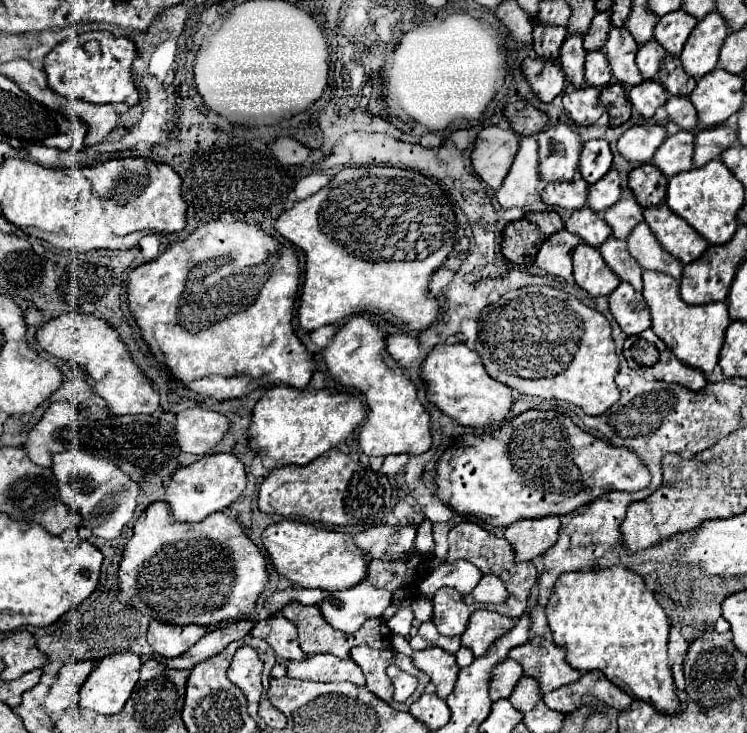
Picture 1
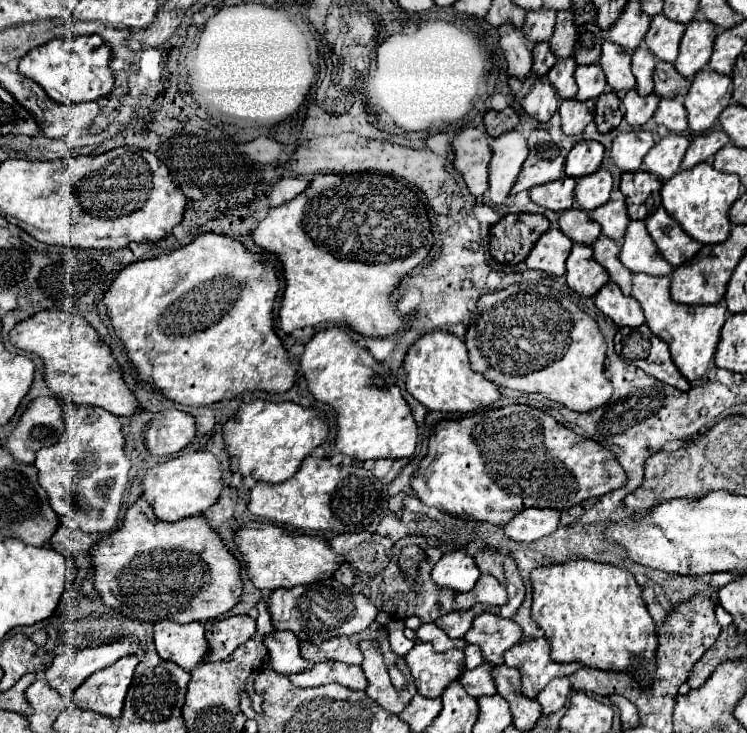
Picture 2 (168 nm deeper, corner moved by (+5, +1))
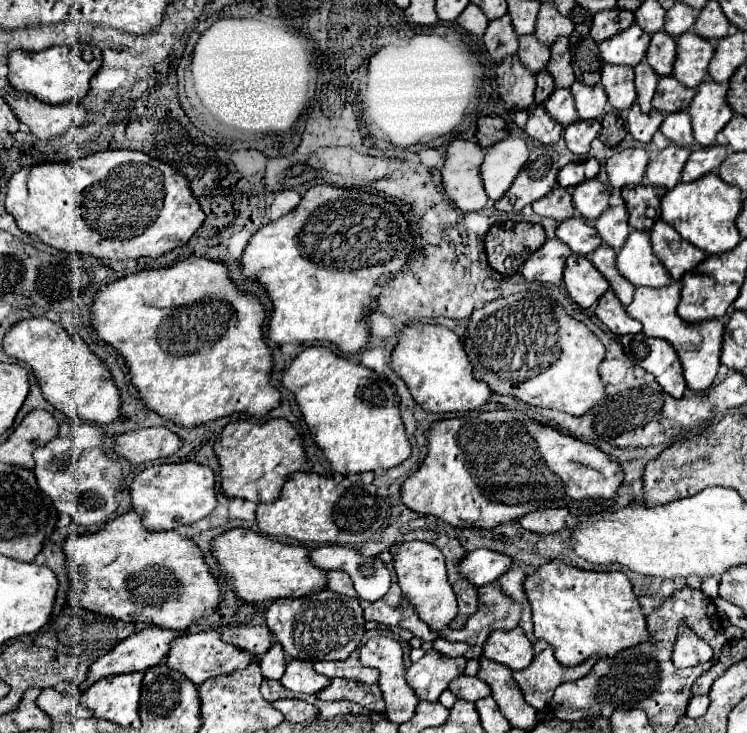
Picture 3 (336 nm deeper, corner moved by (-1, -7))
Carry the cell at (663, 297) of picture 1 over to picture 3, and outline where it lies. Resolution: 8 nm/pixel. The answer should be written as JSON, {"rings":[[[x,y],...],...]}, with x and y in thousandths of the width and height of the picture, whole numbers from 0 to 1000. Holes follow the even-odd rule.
{"rings":[[[897,386],[884,394],[873,392],[851,392],[849,411],[838,419],[841,430],[854,435],[862,443],[862,457],[867,460],[884,460],[892,462],[908,482],[916,503],[916,517],[921,531],[926,533],[942,533],[953,525],[961,501],[964,501],[964,476],[967,476],[967,460],[969,460],[969,438],[967,435],[948,435],[948,438],[932,438],[918,441],[908,432],[906,417],[910,411],[910,386]]]}

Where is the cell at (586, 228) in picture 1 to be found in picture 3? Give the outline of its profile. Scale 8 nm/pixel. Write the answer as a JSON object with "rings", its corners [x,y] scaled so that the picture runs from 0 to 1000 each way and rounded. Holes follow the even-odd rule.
{"rings":[[[763,296],[744,312],[744,323],[774,348],[790,348],[803,337],[803,321],[779,296]]]}

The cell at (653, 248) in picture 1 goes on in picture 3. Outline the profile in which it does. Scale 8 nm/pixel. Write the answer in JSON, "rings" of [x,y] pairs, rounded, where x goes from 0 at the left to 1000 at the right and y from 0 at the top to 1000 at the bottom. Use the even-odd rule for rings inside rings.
{"rings":[[[843,318],[838,334],[825,351],[825,362],[827,370],[851,392],[889,392],[897,386],[894,370],[873,342],[867,318]]]}

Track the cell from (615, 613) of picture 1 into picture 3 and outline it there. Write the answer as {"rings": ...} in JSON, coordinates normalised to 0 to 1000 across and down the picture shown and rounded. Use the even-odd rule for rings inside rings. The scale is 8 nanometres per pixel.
{"rings":[[[739,765],[726,771],[718,782],[707,784],[701,793],[701,804],[707,809],[712,825],[712,847],[718,872],[734,874],[734,880],[747,891],[747,902],[758,910],[768,910],[782,905],[787,896],[819,896],[846,880],[857,880],[870,874],[870,864],[865,858],[865,842],[857,834],[854,814],[846,806],[846,795],[838,782],[798,782],[782,779],[774,774],[763,774],[752,765]]]}

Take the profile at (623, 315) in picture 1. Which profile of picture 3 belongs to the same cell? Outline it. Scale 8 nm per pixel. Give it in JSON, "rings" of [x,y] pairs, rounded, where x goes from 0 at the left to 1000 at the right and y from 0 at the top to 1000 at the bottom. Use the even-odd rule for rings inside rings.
{"rings":[[[814,394],[798,419],[798,430],[801,435],[825,457],[838,457],[838,454],[859,454],[859,443],[857,438],[849,438],[846,432],[841,432],[838,422],[833,419],[833,413],[827,411],[825,400],[819,400],[819,394]]]}

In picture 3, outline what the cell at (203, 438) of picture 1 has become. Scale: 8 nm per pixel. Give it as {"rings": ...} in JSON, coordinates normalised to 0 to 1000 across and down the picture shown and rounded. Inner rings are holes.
{"rings":[[[225,583],[171,588],[155,596],[155,621],[177,632],[222,626],[244,613],[246,602]]]}

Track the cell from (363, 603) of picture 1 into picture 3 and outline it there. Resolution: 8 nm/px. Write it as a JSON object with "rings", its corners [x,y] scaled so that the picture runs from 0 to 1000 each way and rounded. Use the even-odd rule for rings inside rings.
{"rings":[[[431,804],[402,817],[369,817],[356,831],[356,850],[369,874],[380,883],[386,899],[447,902],[463,899],[485,874],[490,844],[482,817]]]}

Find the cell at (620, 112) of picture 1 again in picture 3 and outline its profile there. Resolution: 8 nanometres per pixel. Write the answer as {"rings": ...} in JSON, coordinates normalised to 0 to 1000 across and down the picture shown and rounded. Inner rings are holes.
{"rings":[[[825,149],[814,151],[806,160],[806,179],[803,179],[803,192],[814,201],[825,201],[833,190],[838,187],[838,173],[835,173],[835,160],[825,154]]]}

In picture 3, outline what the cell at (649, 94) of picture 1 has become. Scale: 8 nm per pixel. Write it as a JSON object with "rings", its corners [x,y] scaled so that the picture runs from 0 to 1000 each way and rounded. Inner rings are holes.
{"rings":[[[846,143],[841,157],[838,157],[838,176],[841,181],[846,181],[846,187],[857,195],[870,195],[873,184],[884,176],[886,168],[886,154],[873,149],[870,154],[859,154],[857,143]]]}

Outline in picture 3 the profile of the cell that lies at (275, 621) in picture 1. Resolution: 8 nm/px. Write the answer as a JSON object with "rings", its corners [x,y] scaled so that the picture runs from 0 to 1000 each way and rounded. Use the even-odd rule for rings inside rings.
{"rings":[[[386,902],[383,907],[383,918],[375,926],[375,932],[388,940],[388,943],[399,943],[399,945],[412,945],[420,948],[428,940],[434,940],[436,935],[442,935],[442,926],[423,918],[418,913],[415,902]]]}

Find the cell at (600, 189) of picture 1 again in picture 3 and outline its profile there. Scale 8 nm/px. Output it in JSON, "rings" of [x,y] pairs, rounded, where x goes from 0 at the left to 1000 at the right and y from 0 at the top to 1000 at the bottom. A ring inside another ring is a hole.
{"rings":[[[801,244],[782,247],[766,263],[768,282],[776,288],[776,293],[782,299],[790,299],[790,302],[803,296],[803,291],[809,291],[809,285],[814,285],[814,271],[817,271],[817,261]]]}

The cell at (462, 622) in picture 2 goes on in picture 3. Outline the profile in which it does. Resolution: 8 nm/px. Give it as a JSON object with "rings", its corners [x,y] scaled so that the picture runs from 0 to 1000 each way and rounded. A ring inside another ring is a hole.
{"rings":[[[653,795],[643,801],[643,828],[640,834],[624,847],[618,858],[600,858],[594,872],[600,874],[618,874],[632,880],[648,880],[653,866],[661,858],[688,858],[696,850],[696,825],[675,812],[669,795]]]}

